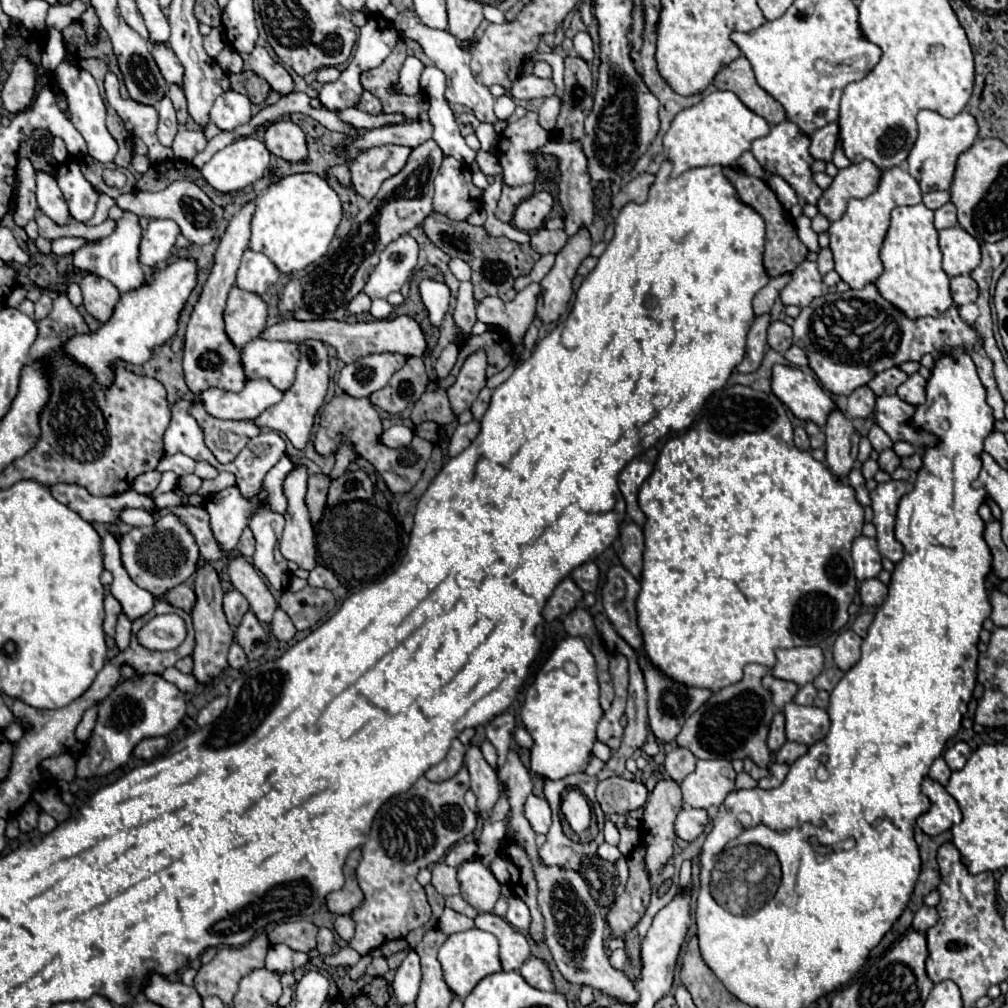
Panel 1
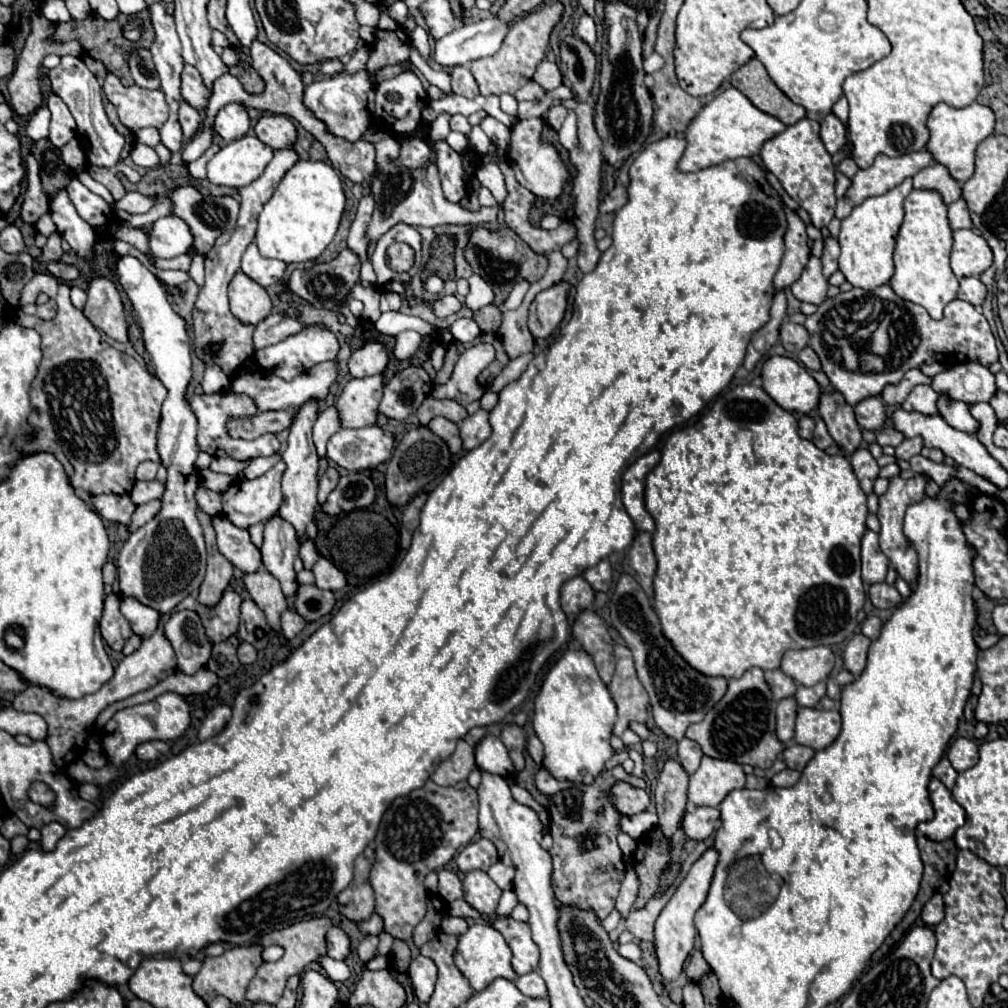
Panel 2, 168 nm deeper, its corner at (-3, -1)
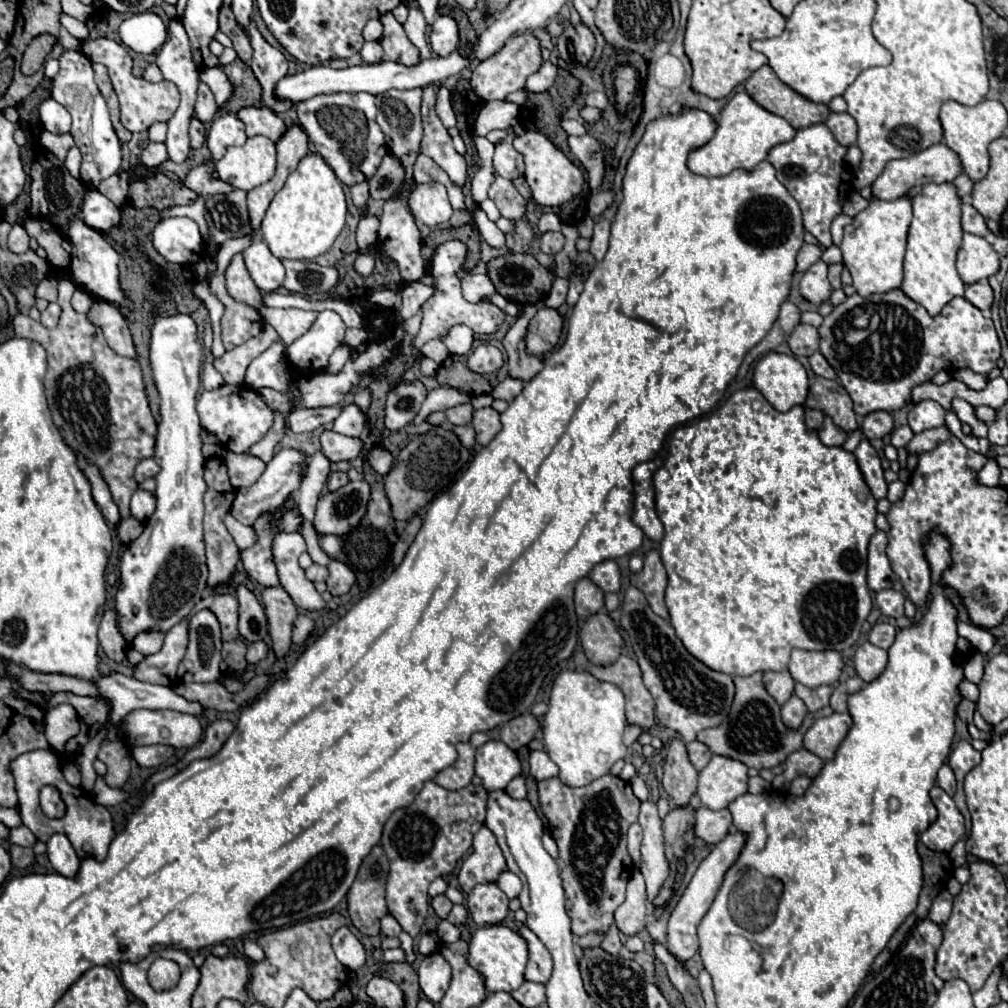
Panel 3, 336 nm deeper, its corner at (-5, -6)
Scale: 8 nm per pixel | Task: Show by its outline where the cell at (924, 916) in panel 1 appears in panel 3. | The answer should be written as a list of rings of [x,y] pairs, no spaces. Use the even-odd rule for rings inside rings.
[[[947,890],[939,892],[937,898],[933,900],[933,906],[931,906],[931,912],[929,912],[929,920],[933,920],[935,924],[943,926],[949,920],[949,914],[951,914],[951,900],[953,900],[953,896]]]

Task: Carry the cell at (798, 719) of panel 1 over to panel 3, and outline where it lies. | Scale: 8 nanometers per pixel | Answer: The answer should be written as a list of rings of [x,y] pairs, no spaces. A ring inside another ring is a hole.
[[[833,712],[827,718],[819,718],[805,732],[803,746],[809,752],[817,754],[821,760],[827,762],[827,760],[831,760],[835,756],[835,750],[841,744],[841,740],[845,738],[849,726],[851,726],[851,716],[849,714]]]

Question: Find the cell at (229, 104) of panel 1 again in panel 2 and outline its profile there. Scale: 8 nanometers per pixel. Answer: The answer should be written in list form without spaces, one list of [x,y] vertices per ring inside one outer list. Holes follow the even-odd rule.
[[[231,103],[217,113],[213,127],[225,141],[235,141],[249,131],[249,115],[243,105]]]

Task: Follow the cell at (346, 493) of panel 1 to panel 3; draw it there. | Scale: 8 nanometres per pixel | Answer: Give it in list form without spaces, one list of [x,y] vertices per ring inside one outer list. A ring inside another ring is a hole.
[[[349,482],[335,492],[327,492],[317,502],[313,526],[319,534],[347,534],[365,516],[369,484]]]

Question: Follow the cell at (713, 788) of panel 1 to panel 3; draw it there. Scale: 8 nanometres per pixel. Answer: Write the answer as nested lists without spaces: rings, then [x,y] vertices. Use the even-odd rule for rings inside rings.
[[[713,756],[699,772],[697,796],[709,810],[727,808],[731,800],[747,792],[747,778],[745,764],[725,756]]]

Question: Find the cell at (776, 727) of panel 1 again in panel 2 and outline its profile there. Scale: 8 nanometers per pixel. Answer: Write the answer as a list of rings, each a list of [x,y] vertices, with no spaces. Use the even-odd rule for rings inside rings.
[[[795,697],[781,699],[777,705],[777,735],[783,743],[791,743],[795,737],[795,719],[799,705]]]

